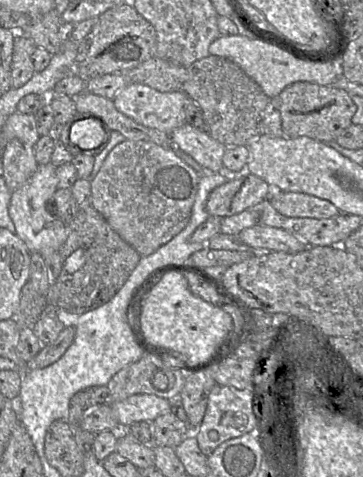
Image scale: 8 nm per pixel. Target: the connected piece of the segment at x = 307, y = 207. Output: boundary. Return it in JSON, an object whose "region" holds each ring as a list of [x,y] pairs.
{"region":[[[272,190],[268,202],[287,217],[327,219],[340,214],[338,208],[328,200],[306,193]]]}

